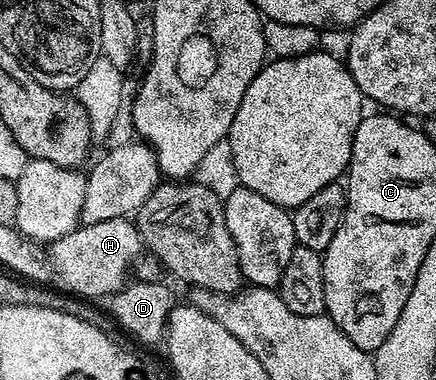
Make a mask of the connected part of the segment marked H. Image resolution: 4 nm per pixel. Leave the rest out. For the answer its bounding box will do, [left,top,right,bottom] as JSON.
[46,216,142,298]

